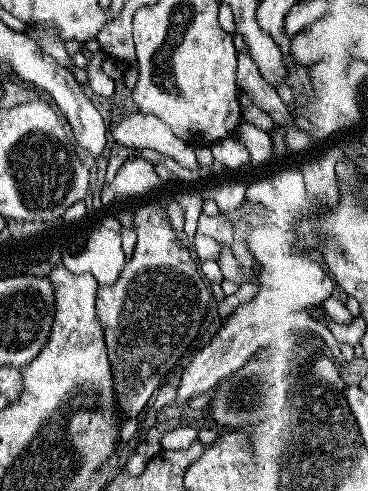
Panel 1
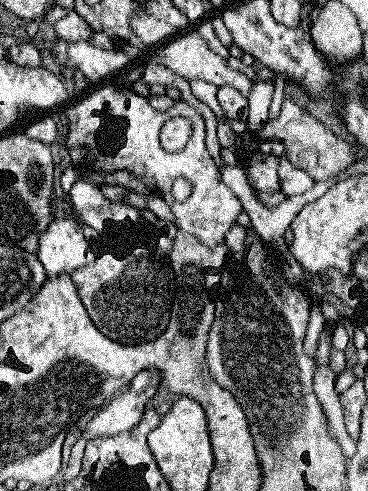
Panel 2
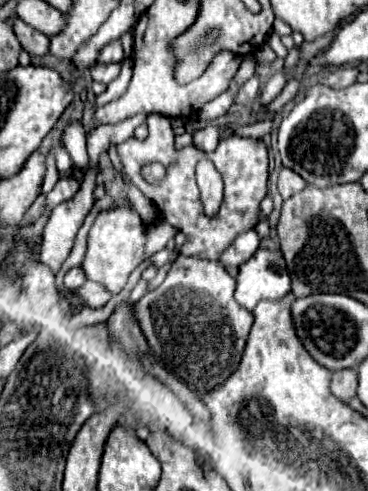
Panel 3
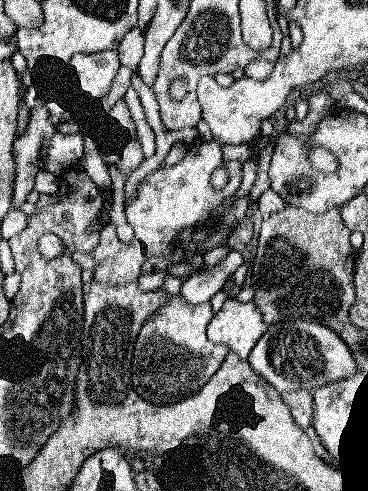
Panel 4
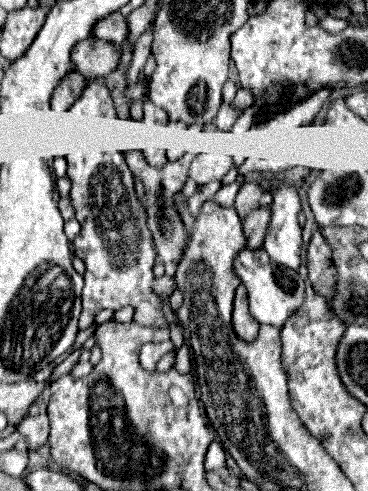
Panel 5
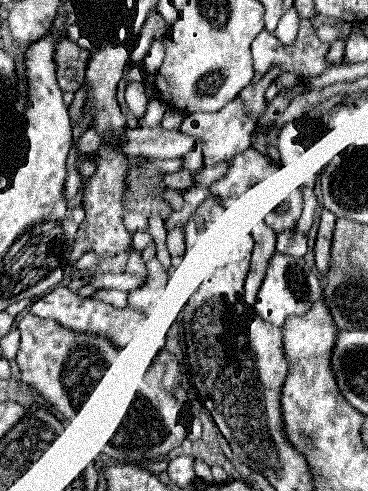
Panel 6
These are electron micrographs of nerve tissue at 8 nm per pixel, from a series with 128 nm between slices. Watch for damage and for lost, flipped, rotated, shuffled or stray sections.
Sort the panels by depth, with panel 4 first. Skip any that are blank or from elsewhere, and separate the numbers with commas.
4, 2, 3, 1, 6, 5

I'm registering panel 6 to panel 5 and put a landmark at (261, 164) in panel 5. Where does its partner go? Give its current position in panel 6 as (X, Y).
(269, 136)

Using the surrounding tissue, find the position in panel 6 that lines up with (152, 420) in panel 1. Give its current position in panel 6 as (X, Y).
(216, 450)

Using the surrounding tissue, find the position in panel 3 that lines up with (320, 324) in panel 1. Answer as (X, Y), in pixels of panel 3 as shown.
(28, 337)

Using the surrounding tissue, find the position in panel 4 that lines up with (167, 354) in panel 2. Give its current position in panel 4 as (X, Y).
(129, 408)

